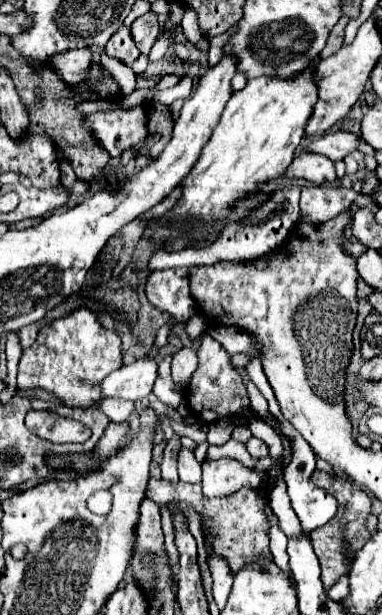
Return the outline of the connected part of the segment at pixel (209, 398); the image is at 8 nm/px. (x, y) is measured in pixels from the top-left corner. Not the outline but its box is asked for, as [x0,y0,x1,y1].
[186,332,282,458]

